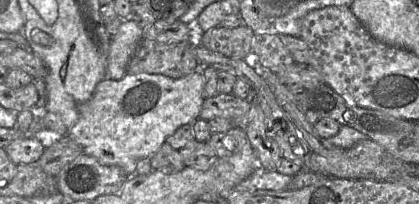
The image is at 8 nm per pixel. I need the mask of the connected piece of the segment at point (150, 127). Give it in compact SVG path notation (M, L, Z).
M197 64L195 72L178 79L161 74L128 72L120 80L104 78L97 84L92 97L78 105L78 118L66 135L82 147L83 154L94 157L103 165L119 166L128 178L137 177L135 171L140 160L149 159L179 127L193 124L199 118L205 100L203 71L202 66Z

